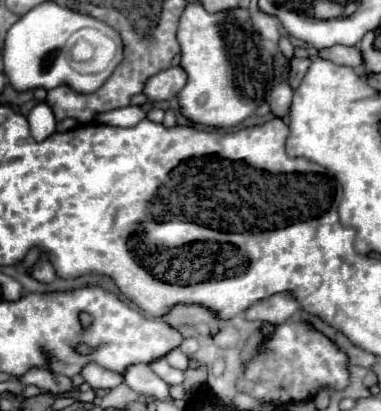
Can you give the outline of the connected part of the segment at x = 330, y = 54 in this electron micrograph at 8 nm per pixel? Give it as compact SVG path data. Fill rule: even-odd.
M334 45L328 49L320 49L318 55L322 59L328 59L336 65L348 65L348 67L360 67L360 51L356 47L346 47L346 45Z

